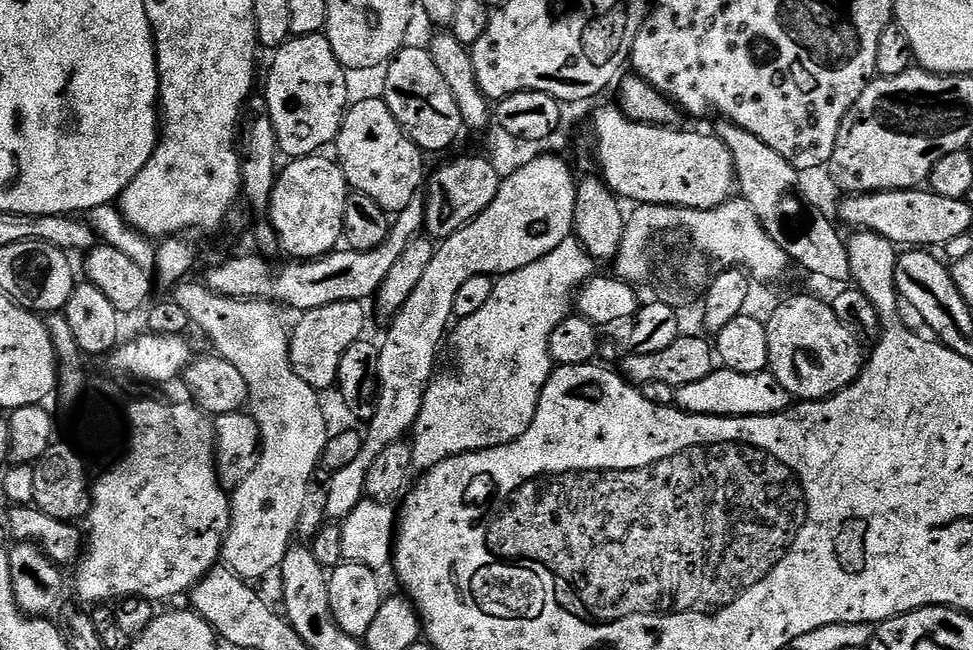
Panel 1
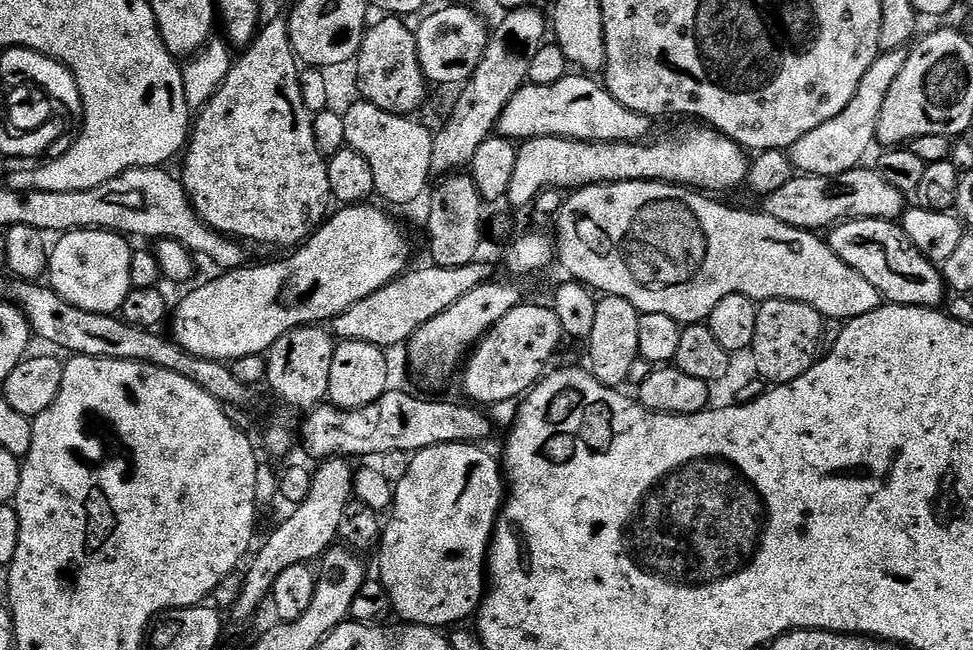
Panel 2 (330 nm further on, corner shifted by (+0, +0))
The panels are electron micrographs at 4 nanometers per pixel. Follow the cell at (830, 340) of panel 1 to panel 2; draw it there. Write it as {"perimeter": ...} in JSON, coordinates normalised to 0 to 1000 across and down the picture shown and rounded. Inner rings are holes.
{"perimeter":[[[786,462],[778,472],[779,495],[775,502],[775,526],[772,537],[778,558],[778,575],[782,586],[790,585],[790,592],[810,591],[816,582],[825,578],[841,552],[843,515],[847,511],[849,492],[835,469],[814,462]]]}

